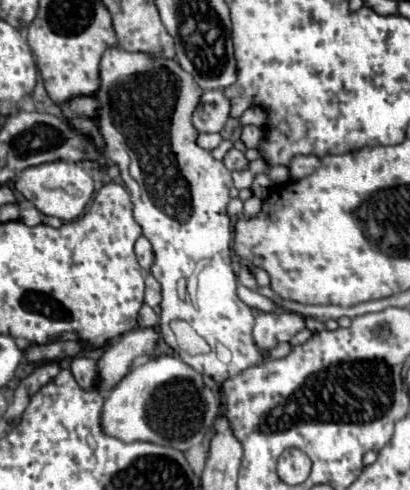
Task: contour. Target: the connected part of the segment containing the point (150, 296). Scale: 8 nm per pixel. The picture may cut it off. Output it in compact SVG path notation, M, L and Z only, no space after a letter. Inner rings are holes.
M149 276L145 282L145 304L155 308L159 302L161 302L161 286L153 276Z

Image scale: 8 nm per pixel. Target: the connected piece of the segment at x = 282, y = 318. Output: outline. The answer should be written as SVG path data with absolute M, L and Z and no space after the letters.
M265 312L255 318L253 338L259 348L271 350L279 342L289 342L297 332L307 328L307 316L297 312Z

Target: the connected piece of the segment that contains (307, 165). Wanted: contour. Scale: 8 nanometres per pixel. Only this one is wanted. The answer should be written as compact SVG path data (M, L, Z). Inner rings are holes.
M295 156L289 164L289 180L301 180L303 176L309 176L311 172L315 172L315 168L319 168L319 158L317 156Z

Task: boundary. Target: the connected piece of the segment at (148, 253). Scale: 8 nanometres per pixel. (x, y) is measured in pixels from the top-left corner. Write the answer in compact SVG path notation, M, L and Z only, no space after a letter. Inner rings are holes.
M141 236L137 242L135 242L135 254L137 254L137 260L139 260L139 266L149 270L151 262L153 262L153 250L151 250L151 244L145 236Z

